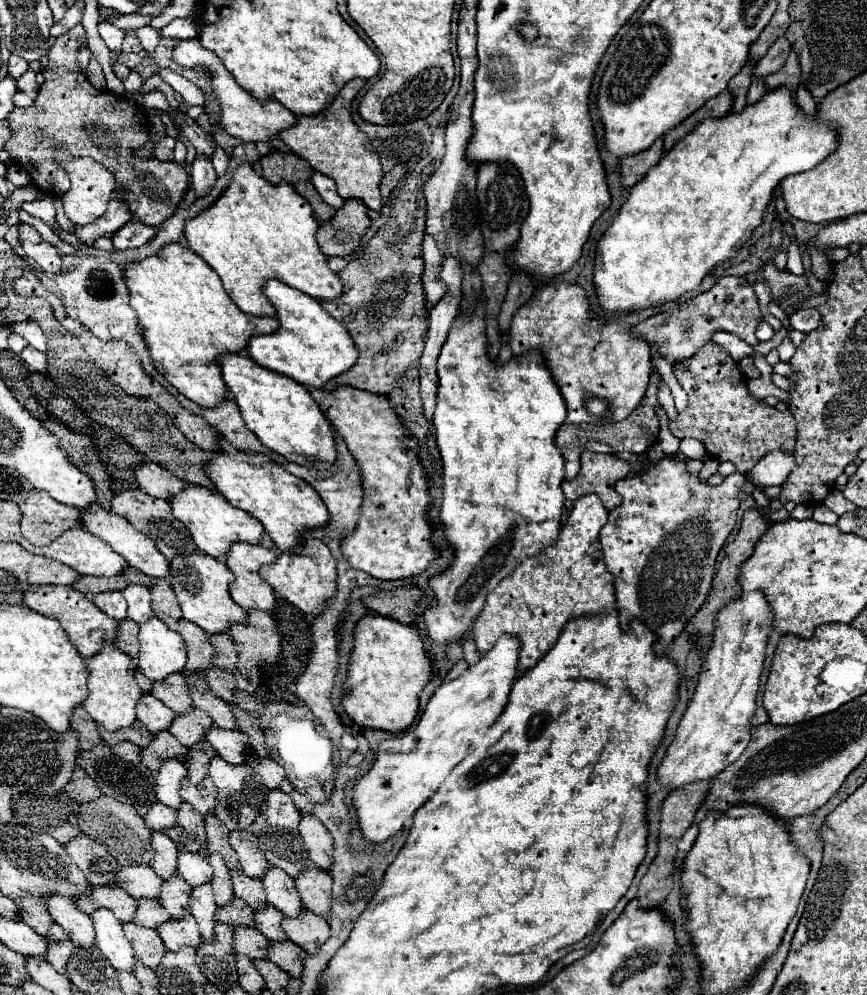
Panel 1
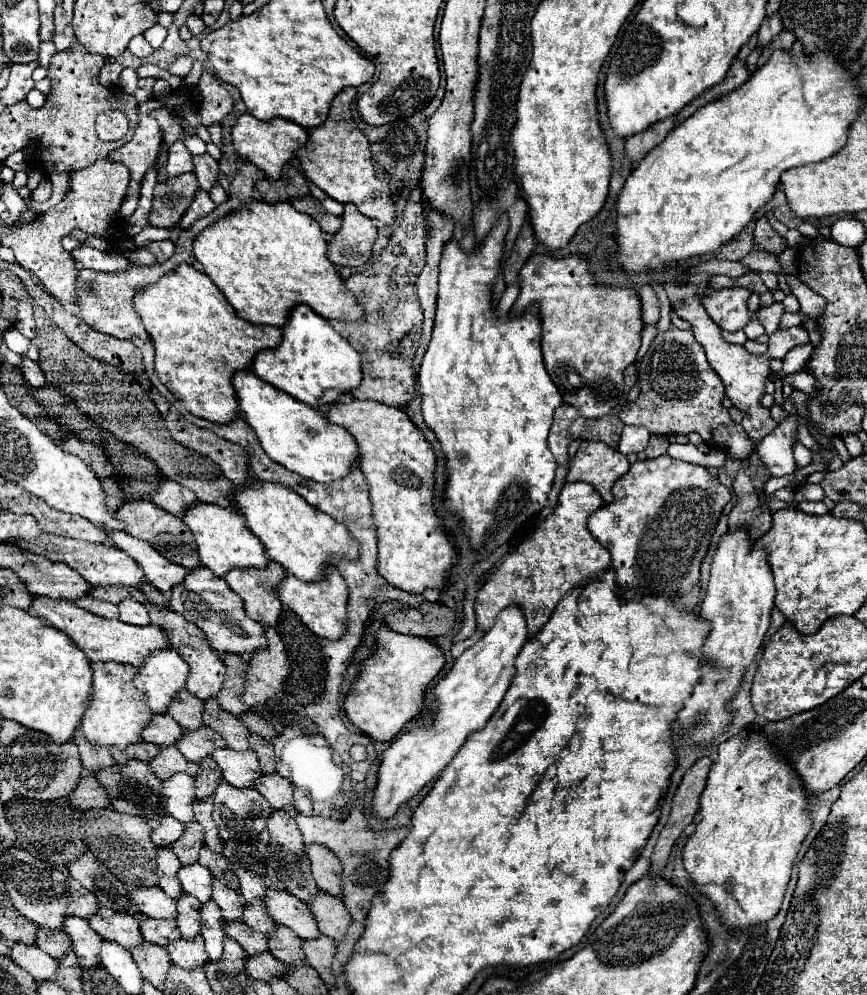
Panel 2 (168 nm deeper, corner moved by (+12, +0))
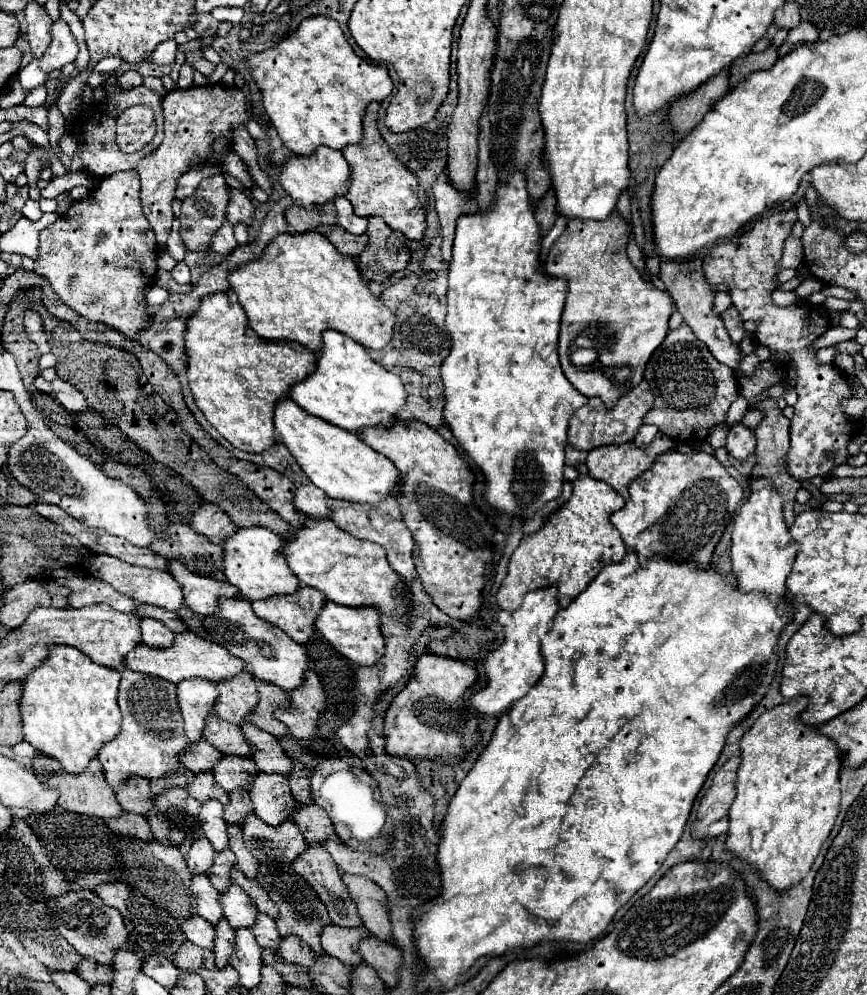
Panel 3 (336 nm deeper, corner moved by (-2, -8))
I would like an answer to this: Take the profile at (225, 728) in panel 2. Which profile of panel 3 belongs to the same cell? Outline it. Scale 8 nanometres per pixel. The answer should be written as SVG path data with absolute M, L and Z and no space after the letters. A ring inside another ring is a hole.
M243 723L241 725L243 735L247 741L253 745L253 761L259 765L259 771L263 773L281 773L281 775L291 775L293 763L277 743L277 739L271 733L261 731L253 723Z

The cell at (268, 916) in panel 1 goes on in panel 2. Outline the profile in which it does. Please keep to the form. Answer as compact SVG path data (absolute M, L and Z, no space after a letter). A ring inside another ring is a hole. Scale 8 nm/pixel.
M275 925L275 931L269 935L269 951L273 957L285 965L303 965L301 957L301 939L285 925Z

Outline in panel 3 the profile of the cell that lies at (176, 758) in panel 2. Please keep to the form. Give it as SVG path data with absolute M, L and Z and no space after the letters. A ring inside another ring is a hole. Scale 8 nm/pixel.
M211 773L195 775L195 779L193 779L193 783L189 783L187 791L189 791L191 797L195 797L201 803L209 801L209 799L217 799L223 805L229 803L229 795L223 793L223 789L219 789L219 785L217 785L217 781L215 781L215 777Z

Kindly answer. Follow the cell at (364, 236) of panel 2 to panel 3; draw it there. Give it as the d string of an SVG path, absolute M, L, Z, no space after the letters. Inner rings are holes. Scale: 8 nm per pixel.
M371 217L369 227L369 245L359 255L359 271L369 279L383 283L395 271L403 271L411 259L407 247L407 237L393 231L383 219Z

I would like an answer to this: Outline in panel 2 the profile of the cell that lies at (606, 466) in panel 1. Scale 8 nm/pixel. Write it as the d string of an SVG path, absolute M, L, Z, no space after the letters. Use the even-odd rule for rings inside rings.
M581 441L571 465L565 483L589 483L593 485L603 503L613 501L611 485L627 473L631 461L627 455L607 447L605 443Z

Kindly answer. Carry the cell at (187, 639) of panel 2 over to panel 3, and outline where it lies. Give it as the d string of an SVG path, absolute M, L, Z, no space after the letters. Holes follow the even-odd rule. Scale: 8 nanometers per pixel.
M241 673L235 681L221 681L217 685L219 701L215 715L227 723L241 725L257 705L257 681L249 673Z

